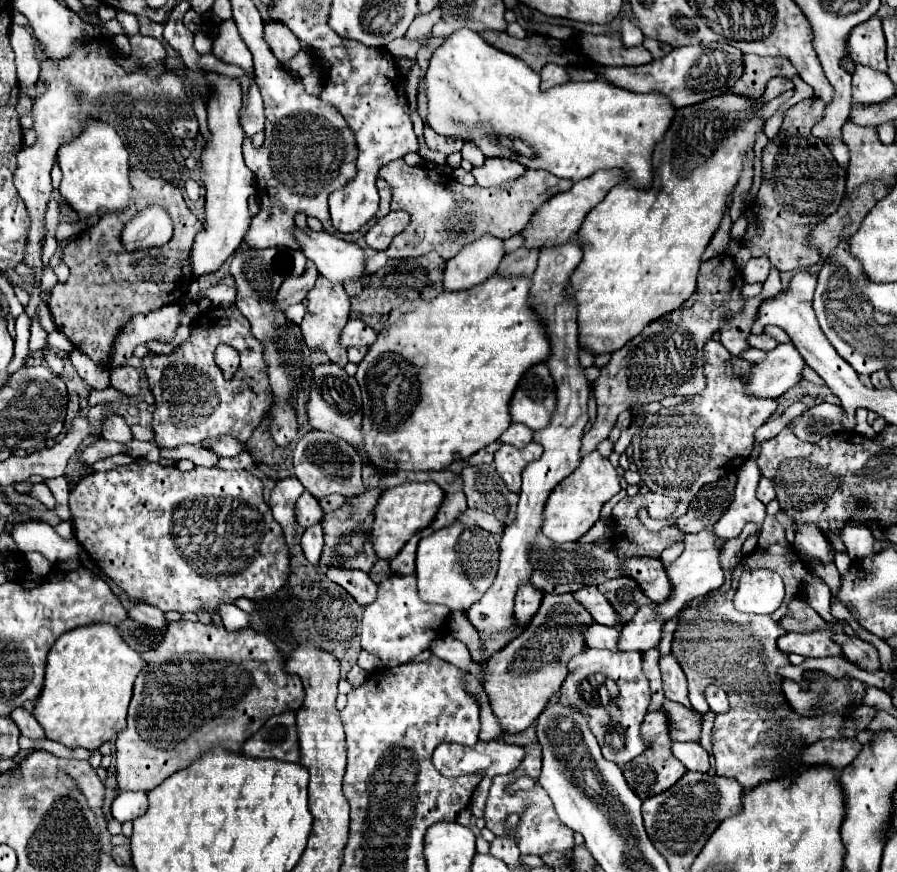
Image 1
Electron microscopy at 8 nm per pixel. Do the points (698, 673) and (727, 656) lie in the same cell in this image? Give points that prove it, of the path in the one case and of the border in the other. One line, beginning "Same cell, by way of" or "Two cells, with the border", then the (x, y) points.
Same cell, by way of (711, 658)

